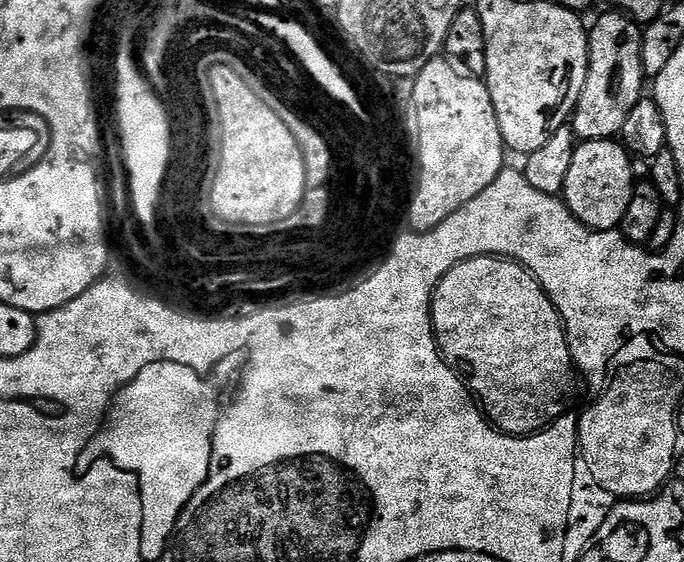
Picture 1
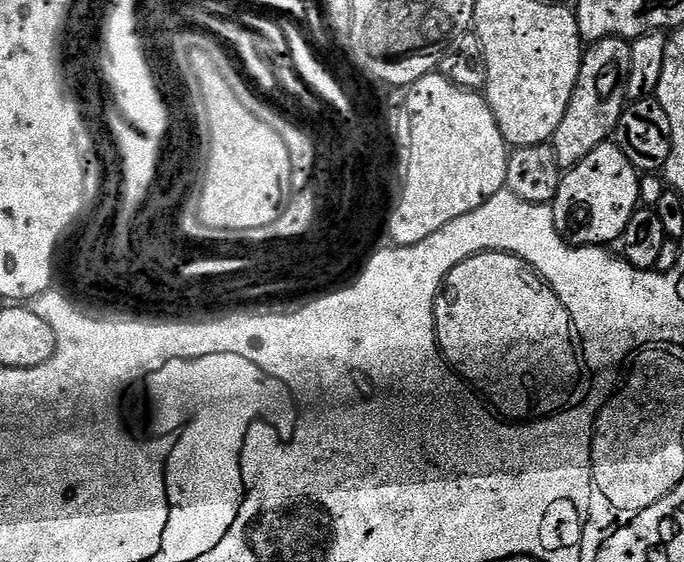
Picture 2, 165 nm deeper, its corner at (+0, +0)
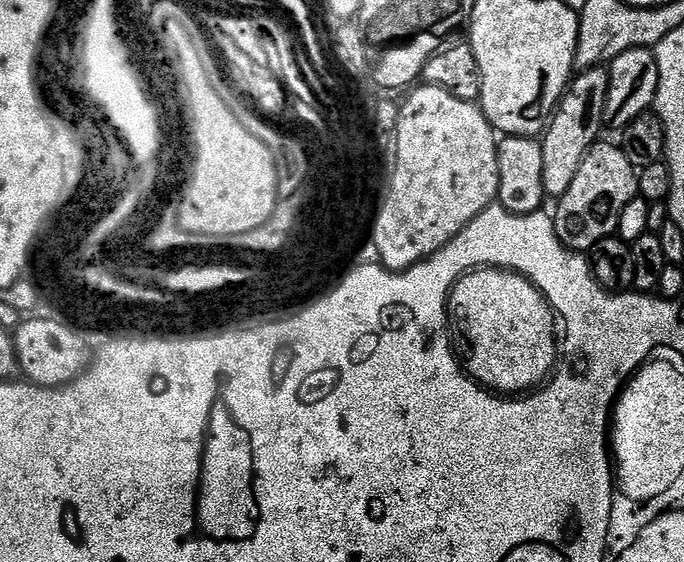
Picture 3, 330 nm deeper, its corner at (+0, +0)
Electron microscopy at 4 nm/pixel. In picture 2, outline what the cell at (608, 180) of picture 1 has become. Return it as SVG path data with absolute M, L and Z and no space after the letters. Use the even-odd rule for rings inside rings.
M615 142L590 150L578 166L561 175L558 194L550 205L560 237L577 246L615 245L640 204L640 177L641 173Z

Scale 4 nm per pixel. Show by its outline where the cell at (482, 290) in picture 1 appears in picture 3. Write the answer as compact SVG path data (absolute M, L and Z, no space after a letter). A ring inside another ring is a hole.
M487 266L467 272L452 288L450 308L468 315L466 371L477 385L497 394L528 394L553 375L558 364L558 317L527 276Z

